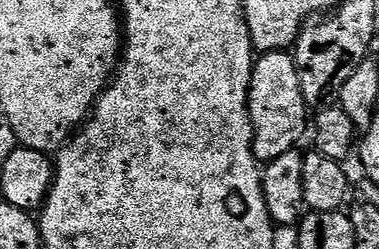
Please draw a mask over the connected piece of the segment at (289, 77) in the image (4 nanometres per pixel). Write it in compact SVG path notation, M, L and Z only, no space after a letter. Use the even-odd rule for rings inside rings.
M286 51L260 55L251 72L251 125L253 150L260 162L270 162L300 147L299 139L309 132L309 105L301 90L299 68Z

